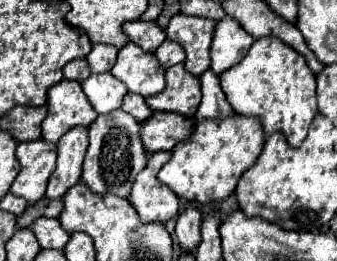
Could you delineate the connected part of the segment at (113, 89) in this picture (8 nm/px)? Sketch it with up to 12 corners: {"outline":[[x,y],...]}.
{"outline":[[110,72],[90,74],[82,90],[98,114],[120,108],[128,92]]}

